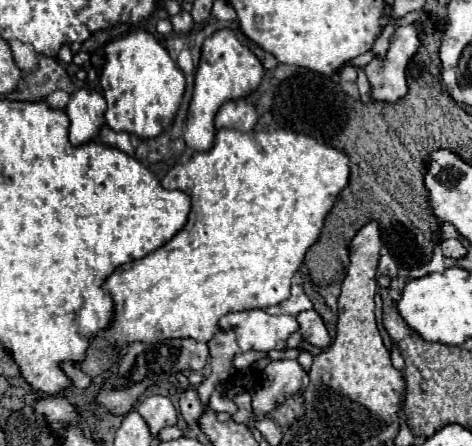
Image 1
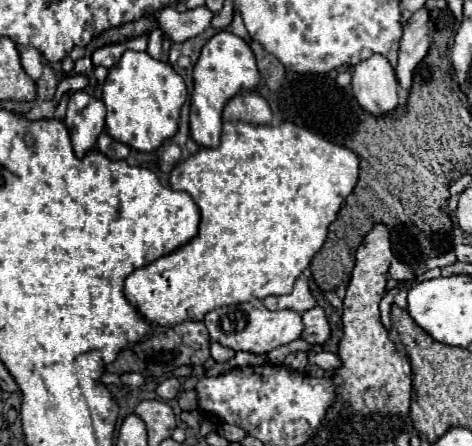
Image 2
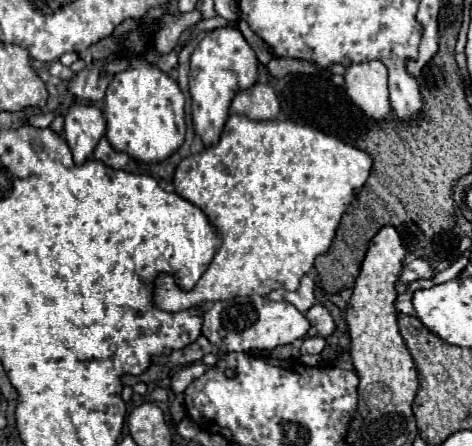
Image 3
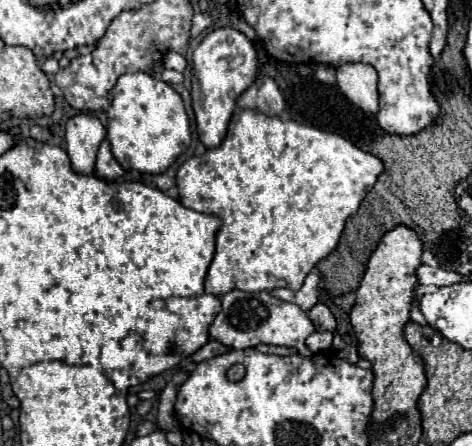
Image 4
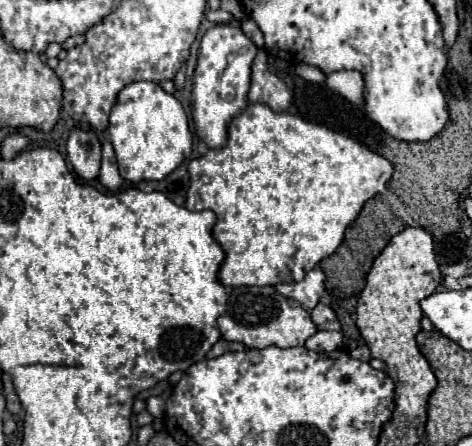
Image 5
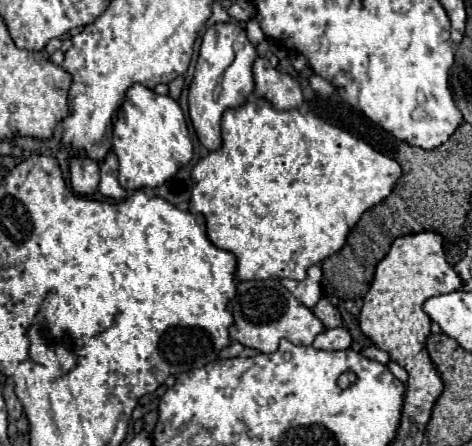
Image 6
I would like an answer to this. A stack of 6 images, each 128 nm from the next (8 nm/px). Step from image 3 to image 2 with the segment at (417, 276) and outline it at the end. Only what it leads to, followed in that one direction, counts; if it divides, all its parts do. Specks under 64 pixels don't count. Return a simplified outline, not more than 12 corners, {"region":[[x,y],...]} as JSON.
{"region":[[400,260],[390,266],[390,278],[414,280],[414,270]]}

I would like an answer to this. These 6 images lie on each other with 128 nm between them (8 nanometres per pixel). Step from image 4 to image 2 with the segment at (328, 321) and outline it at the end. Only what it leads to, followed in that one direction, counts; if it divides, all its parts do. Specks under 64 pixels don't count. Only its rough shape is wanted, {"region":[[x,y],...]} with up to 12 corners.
{"region":[[320,306],[302,314],[302,340],[324,344],[330,336]]}

